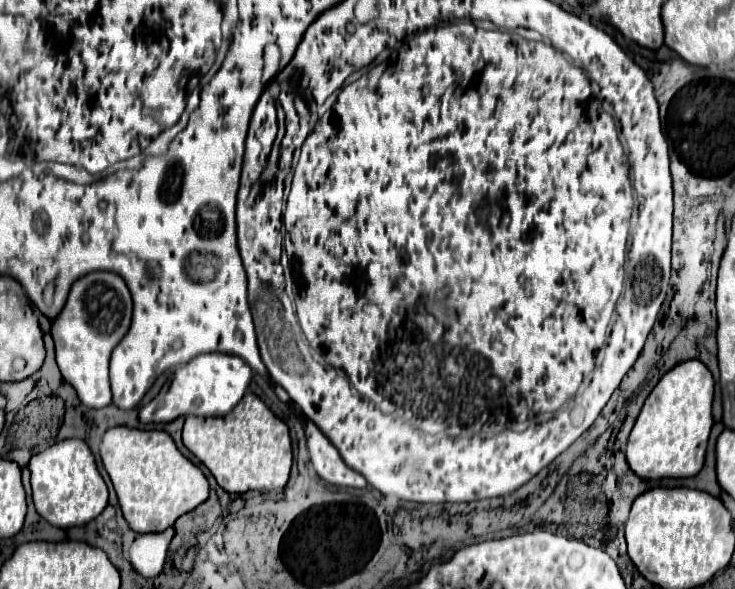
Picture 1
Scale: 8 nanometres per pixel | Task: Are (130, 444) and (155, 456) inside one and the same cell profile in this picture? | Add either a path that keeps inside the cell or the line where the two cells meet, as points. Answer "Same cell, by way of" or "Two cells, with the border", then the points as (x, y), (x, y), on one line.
Same cell, by way of (140, 450)

